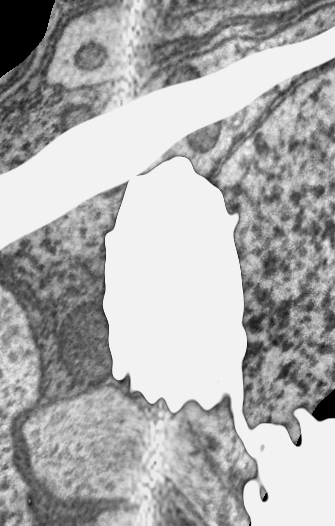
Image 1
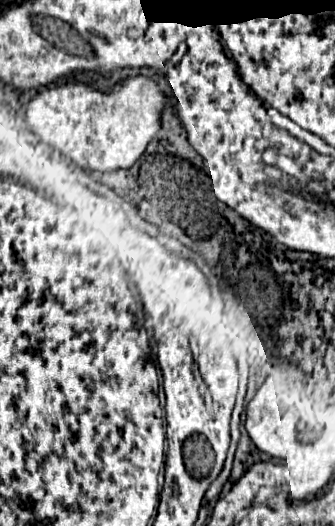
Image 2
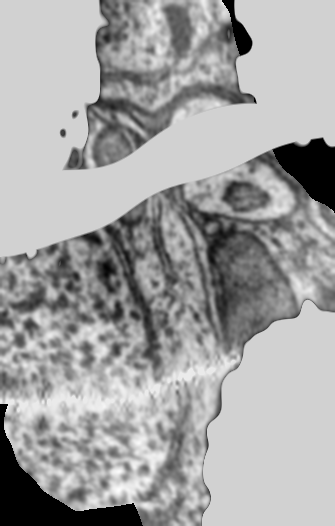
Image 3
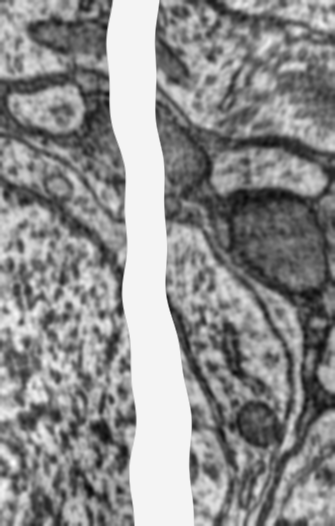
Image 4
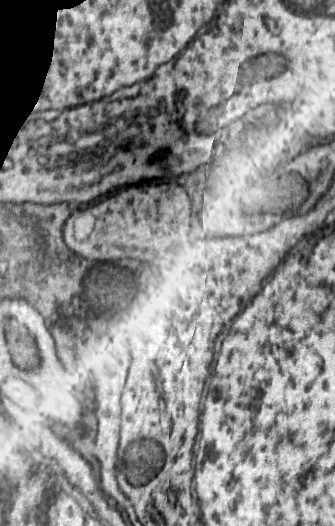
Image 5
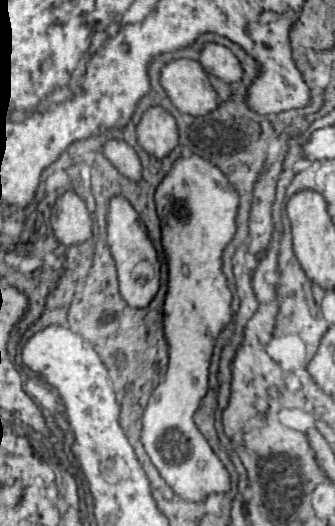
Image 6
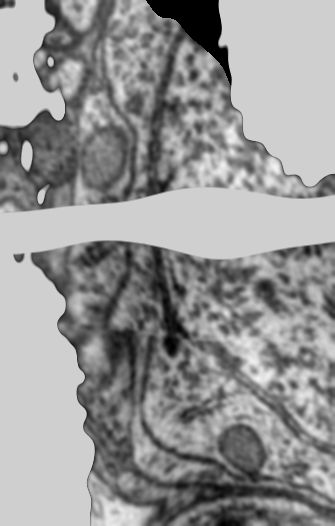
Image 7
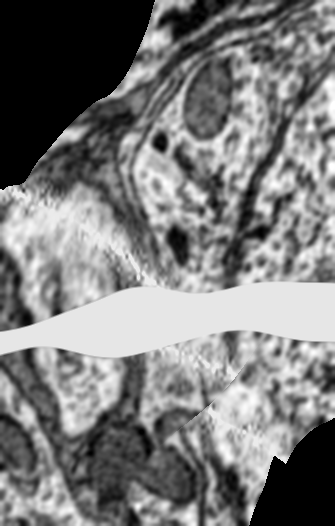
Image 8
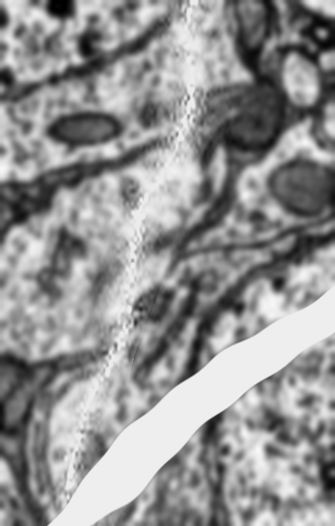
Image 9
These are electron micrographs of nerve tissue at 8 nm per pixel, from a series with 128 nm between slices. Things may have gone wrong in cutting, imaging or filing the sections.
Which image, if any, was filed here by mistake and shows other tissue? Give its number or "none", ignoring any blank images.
6

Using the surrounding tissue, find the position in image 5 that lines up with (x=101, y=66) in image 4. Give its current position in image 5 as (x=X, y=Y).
(x=263, y=93)

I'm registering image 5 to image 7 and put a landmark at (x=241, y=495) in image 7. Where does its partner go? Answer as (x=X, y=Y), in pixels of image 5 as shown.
(x=91, y=494)

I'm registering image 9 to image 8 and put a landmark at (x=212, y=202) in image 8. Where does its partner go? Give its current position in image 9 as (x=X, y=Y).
(x=154, y=350)

